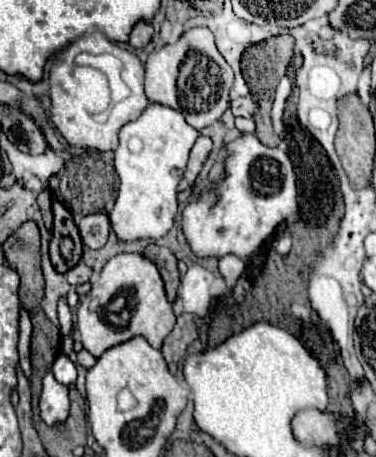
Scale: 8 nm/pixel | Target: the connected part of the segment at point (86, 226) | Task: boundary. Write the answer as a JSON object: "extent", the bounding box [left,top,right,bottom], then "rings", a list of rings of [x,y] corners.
{"extent":[78,214,110,248],"rings":[[[90,214],[80,218],[78,222],[80,238],[88,248],[102,248],[108,240],[108,230],[110,230],[110,220],[106,214]]]}

